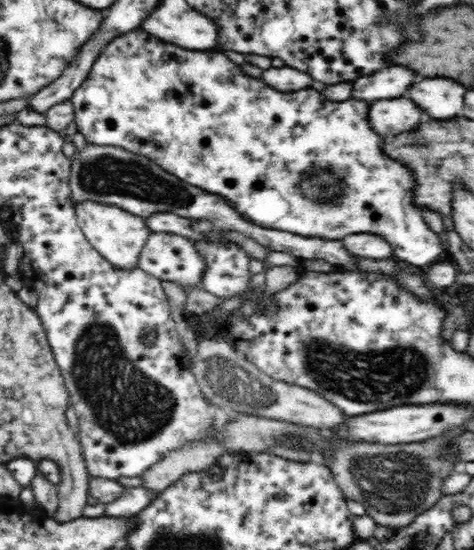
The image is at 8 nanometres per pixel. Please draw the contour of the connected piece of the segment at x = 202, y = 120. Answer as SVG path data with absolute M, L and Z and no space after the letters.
M141 28L130 30L116 36L111 44L103 48L99 58L92 64L86 79L70 98L75 111L75 124L78 132L85 136L88 144L97 146L116 146L139 154L158 164L163 171L179 180L203 189L212 195L219 195L235 207L247 221L261 227L293 232L305 237L319 237L327 240L342 240L355 232L369 232L385 239L391 246L394 258L401 258L411 266L431 266L446 257L444 244L439 241L422 217L421 210L412 200L412 190L416 185L414 174L404 164L382 154L385 137L375 134L369 127L369 103L363 100L347 99L341 102L329 100L327 96L312 87L293 92L279 92L267 86L260 78L251 77L241 71L240 65L233 63L220 50L193 51L163 42Z

